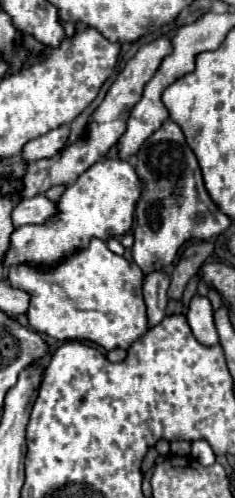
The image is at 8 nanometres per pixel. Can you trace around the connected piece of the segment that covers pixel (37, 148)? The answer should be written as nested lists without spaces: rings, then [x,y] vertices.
[[[57,127],[33,141],[29,141],[23,151],[21,151],[21,159],[31,163],[31,161],[37,161],[37,159],[45,159],[45,157],[53,157],[55,153],[59,153],[67,141],[67,135],[69,135],[69,129],[65,127]]]

